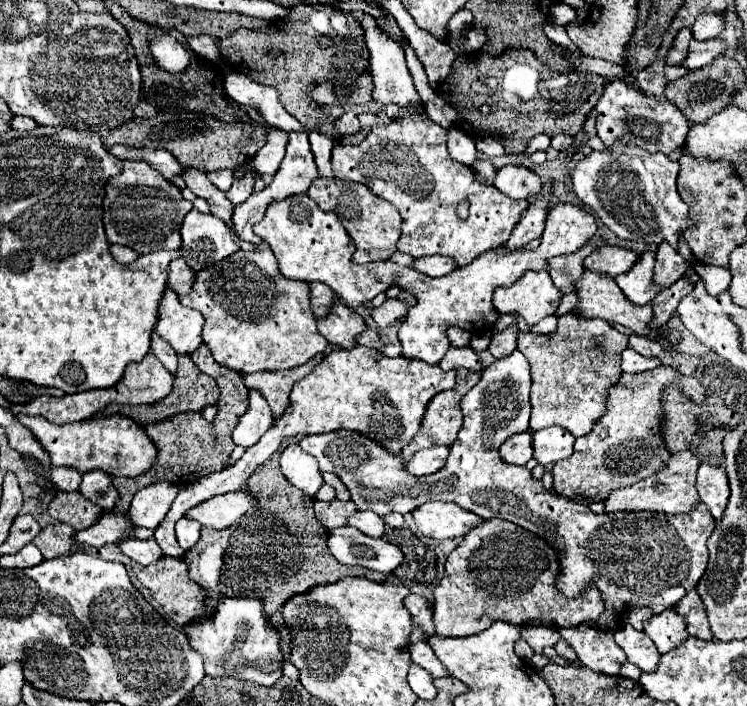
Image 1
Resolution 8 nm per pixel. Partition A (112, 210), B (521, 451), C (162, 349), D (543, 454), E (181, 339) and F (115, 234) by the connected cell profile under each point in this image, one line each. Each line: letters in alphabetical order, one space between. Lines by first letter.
A F
B
C
D
E

